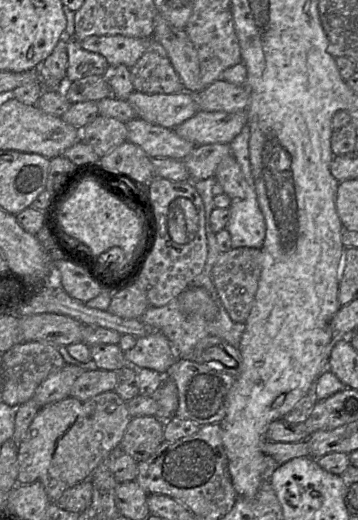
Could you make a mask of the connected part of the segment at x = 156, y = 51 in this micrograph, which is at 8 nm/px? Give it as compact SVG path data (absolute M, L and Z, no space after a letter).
M153 37L148 48L130 68L134 90L147 94L172 94L184 90L165 49Z

